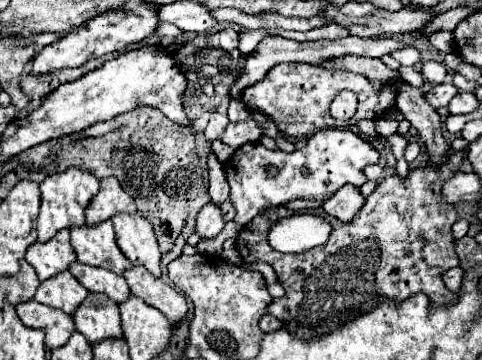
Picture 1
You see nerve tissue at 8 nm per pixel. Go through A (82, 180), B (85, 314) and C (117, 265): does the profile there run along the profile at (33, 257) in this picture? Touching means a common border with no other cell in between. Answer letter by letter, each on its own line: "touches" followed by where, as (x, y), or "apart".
A: touches (53, 235)
B: apart
C: touches (72, 245)

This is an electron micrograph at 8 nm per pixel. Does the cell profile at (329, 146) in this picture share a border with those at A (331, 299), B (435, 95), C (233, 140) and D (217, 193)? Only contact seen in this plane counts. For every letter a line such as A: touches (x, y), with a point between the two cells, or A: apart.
A: touches (255, 217)
B: apart
C: touches (246, 143)
D: touches (226, 180)

